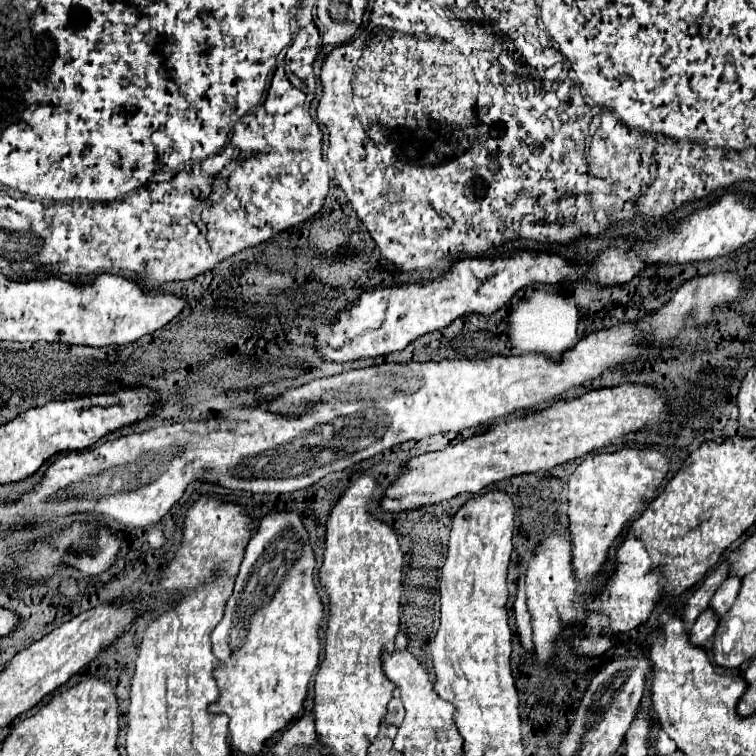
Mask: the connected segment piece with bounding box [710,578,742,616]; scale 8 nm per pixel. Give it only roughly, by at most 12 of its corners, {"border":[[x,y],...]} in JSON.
{"border":[[728,578],[710,600],[724,616],[742,586],[742,578]]}

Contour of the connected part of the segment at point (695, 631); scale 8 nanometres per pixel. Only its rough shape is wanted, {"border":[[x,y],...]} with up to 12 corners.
{"border":[[704,610],[692,628],[692,642],[704,644],[712,638],[720,618]]}

